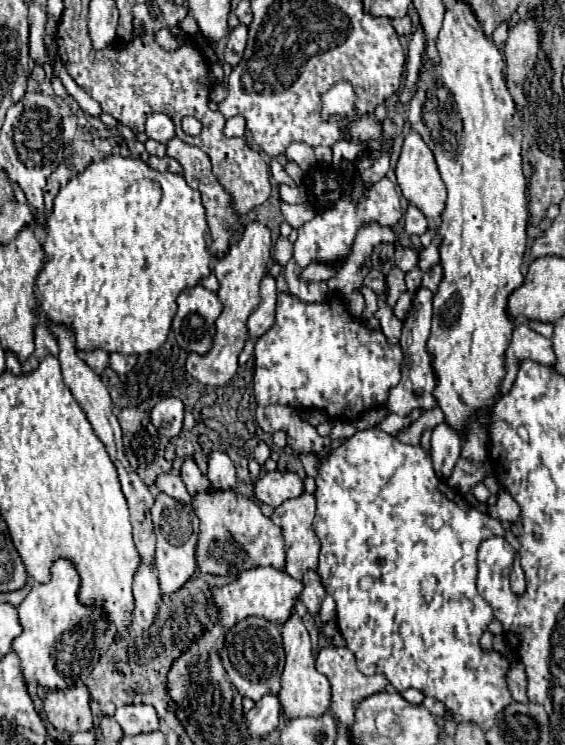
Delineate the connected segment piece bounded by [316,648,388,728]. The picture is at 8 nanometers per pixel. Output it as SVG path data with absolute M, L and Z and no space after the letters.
M322 648L318 658L316 658L316 670L320 674L324 674L330 680L332 686L332 704L330 710L336 718L336 722L344 728L352 726L354 720L354 710L356 706L370 694L376 692L384 692L388 680L384 676L364 676L358 668L356 668L356 658L348 648Z

